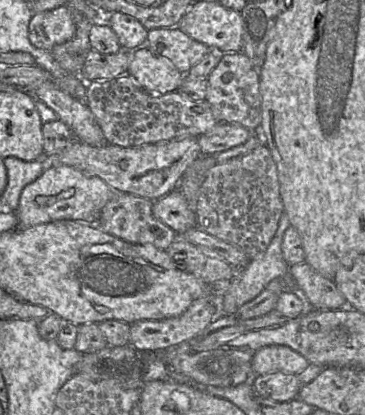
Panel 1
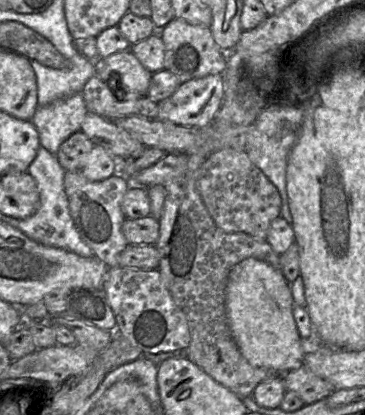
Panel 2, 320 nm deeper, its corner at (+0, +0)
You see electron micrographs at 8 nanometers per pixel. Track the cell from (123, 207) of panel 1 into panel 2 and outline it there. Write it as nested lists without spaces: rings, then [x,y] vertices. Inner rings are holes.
[[[78,170],[66,171],[64,188],[74,224],[83,241],[93,250],[94,256],[108,267],[117,267],[118,256],[129,245],[122,232],[126,217],[121,208],[129,185],[127,177],[115,173],[102,181],[89,181]]]

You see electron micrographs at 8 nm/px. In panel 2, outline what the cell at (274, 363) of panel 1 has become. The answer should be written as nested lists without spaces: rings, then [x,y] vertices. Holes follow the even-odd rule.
[[[253,257],[246,258],[233,266],[226,288],[228,325],[241,354],[252,366],[273,370],[276,373],[287,373],[303,365],[305,341],[300,337],[293,318],[294,305],[290,283],[284,278],[281,269],[275,269]]]

